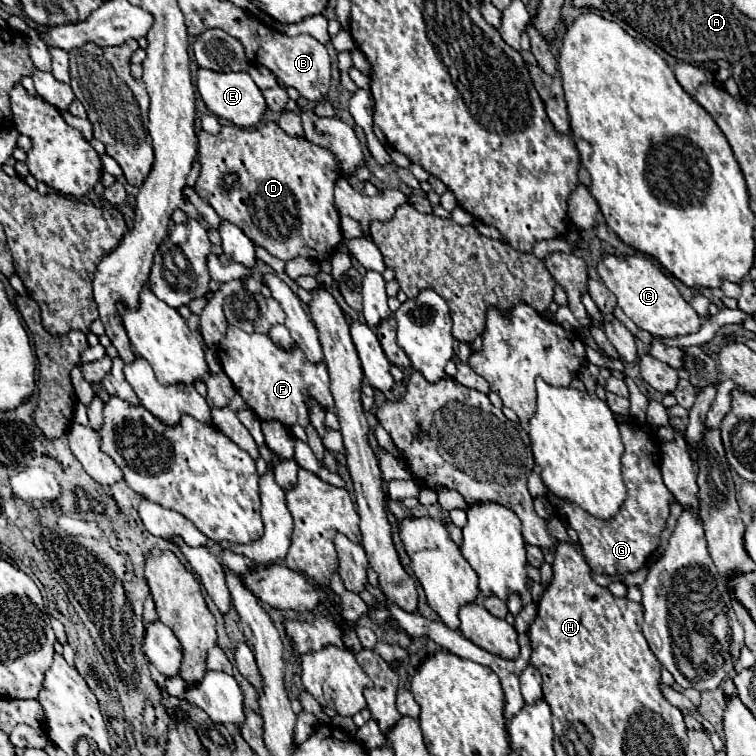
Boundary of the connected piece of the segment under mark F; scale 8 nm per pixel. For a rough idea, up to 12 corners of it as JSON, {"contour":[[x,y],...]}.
{"contour":[[228,326],[218,356],[260,420],[334,406],[324,362]]}

